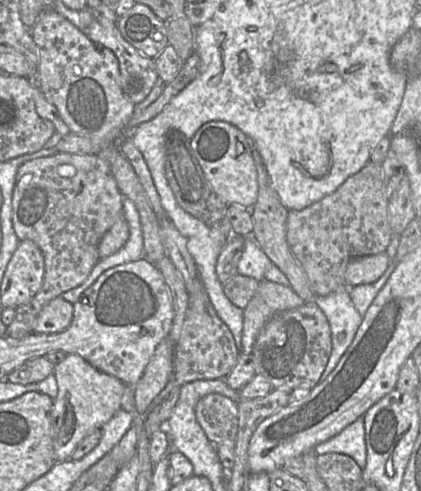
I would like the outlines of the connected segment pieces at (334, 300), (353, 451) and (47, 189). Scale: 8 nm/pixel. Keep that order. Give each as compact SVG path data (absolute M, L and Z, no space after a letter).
M343 286L327 296L315 296L314 301L328 319L332 351L319 382L335 369L345 354L363 321L349 295L348 286Z
M357 419L344 428L339 434L318 444L313 451L317 456L328 453L347 455L351 457L361 469L364 469L367 463L367 449L363 419Z
M56 153L23 163L17 171L12 196L12 225L20 241L31 240L44 257L44 279L40 290L26 304L16 308L15 317L5 335L14 339L33 332L34 322L42 308L62 293L82 284L100 260L98 245L103 235L123 215L123 196L111 174L109 163L101 156Z

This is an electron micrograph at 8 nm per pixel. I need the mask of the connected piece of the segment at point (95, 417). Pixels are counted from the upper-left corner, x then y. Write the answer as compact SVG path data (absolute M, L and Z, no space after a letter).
M75 353L66 357L53 371L58 393L52 409L52 441L57 461L70 459L77 445L91 432L102 428L122 409L121 400L126 384L118 378L101 372Z

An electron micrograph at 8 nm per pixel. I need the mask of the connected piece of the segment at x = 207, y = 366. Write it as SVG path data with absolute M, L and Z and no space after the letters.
M198 272L193 283L194 291L188 293L188 307L184 323L180 338L175 344L173 380L176 382L176 385L179 386L195 380L225 379L236 365L240 354L230 329L217 315L207 292L198 277Z

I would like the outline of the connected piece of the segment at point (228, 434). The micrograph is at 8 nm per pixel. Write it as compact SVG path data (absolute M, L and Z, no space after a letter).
M207 394L197 402L195 417L214 445L234 442L238 431L238 402L221 394Z

